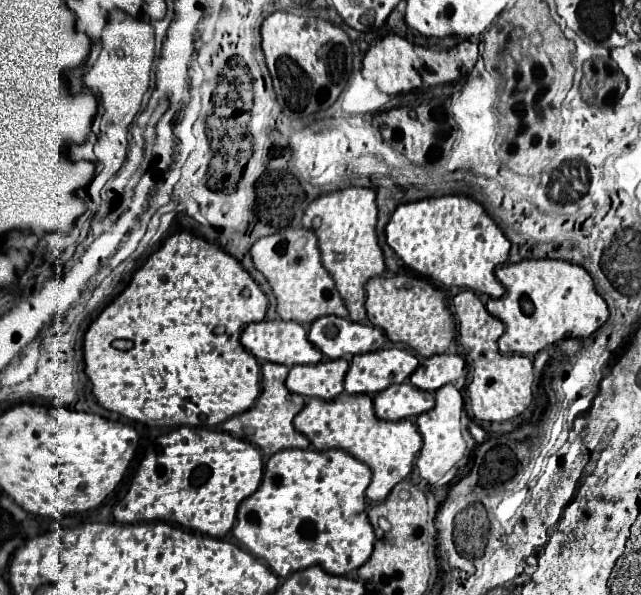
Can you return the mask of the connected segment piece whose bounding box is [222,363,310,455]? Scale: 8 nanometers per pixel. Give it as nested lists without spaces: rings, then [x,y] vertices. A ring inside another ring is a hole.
[[[264,363],[262,365],[262,393],[256,399],[254,407],[224,421],[222,429],[234,437],[254,443],[254,447],[258,447],[264,455],[274,455],[282,449],[308,449],[310,441],[302,433],[298,433],[292,425],[292,419],[304,407],[306,399],[302,395],[294,395],[286,389],[284,381],[286,381],[288,371],[290,371],[288,367],[282,367],[278,363]]]

